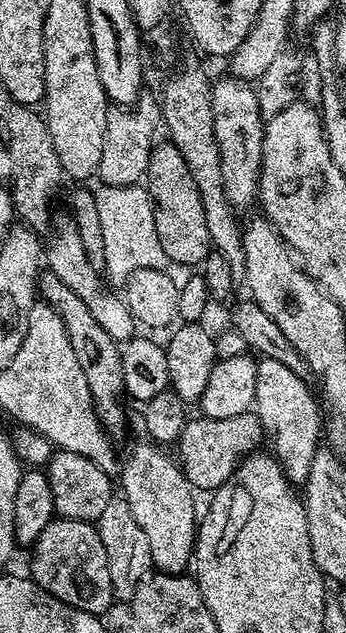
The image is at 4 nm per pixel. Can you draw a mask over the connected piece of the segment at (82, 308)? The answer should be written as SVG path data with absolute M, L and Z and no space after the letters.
M46 269L39 274L37 294L41 302L60 313L64 329L68 333L68 341L72 341L72 353L76 353L76 361L80 361L84 377L88 377L88 389L92 393L98 420L102 422L107 435L117 437L126 427L126 407L122 402L127 402L128 399L120 343L108 335L107 330L92 317L91 310L56 277L56 273Z

